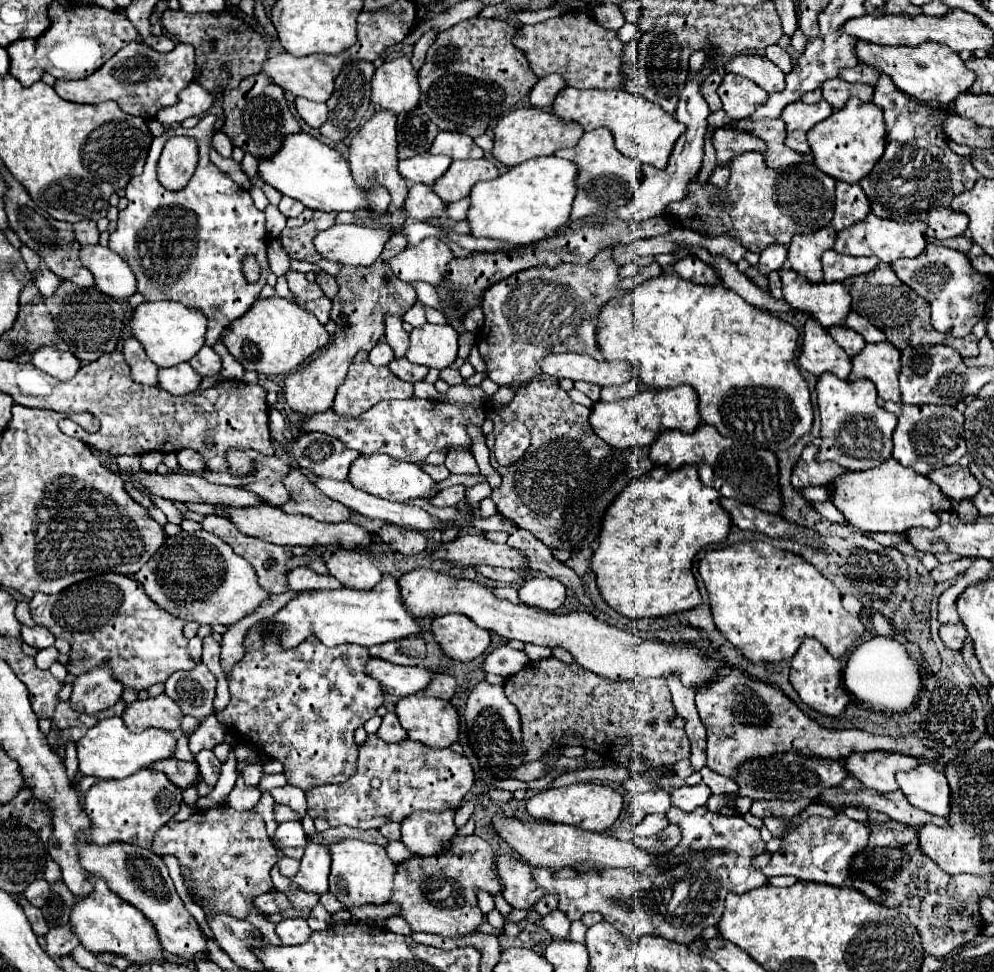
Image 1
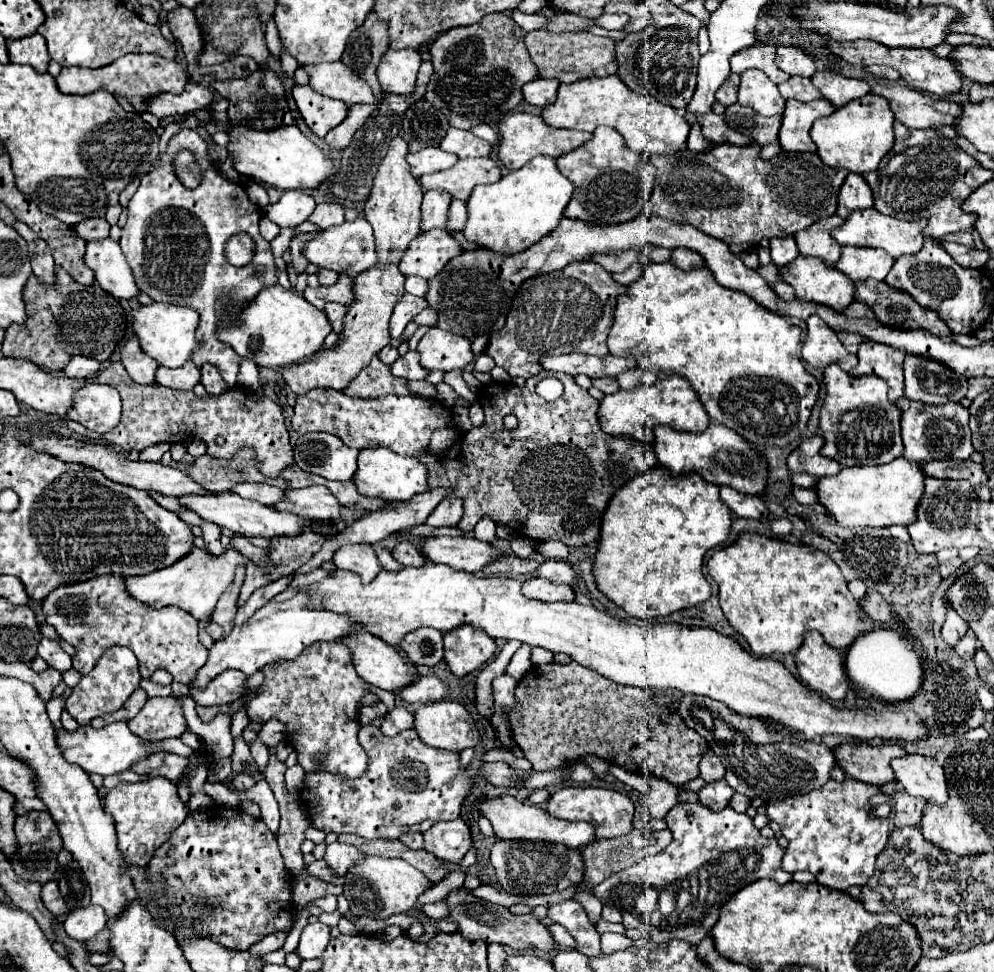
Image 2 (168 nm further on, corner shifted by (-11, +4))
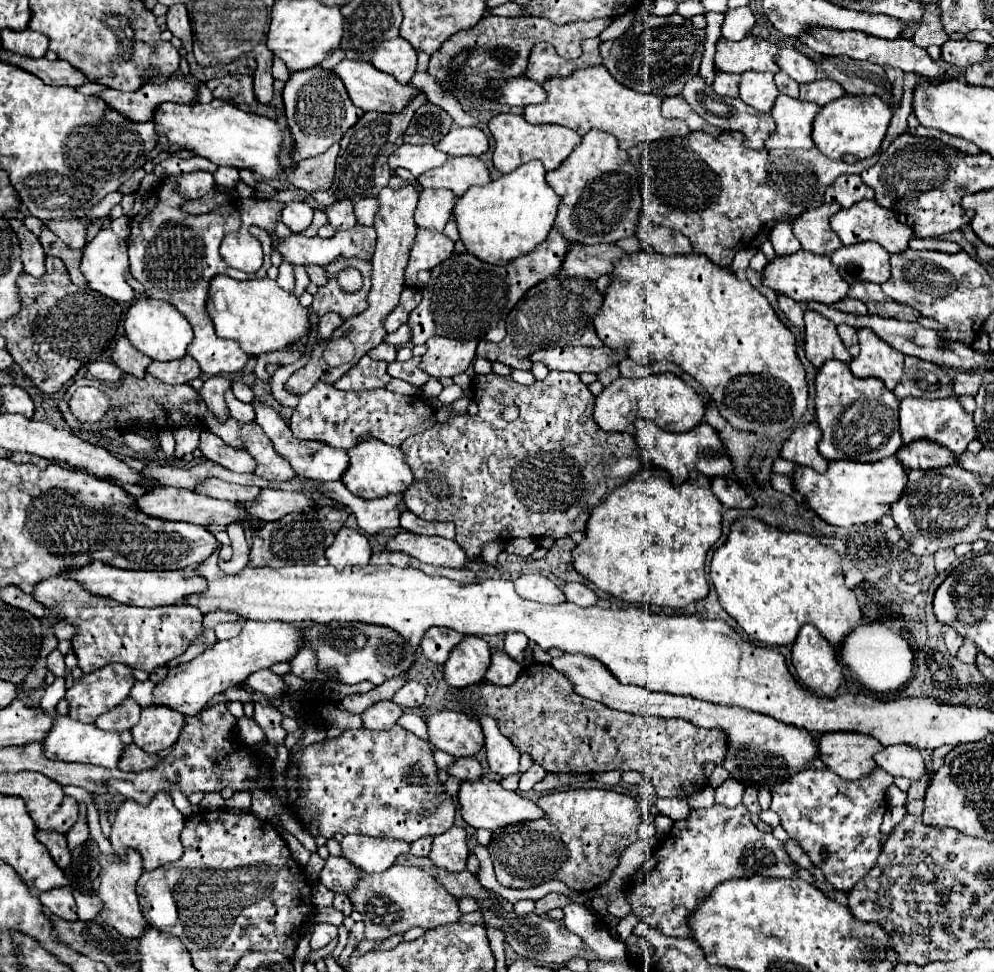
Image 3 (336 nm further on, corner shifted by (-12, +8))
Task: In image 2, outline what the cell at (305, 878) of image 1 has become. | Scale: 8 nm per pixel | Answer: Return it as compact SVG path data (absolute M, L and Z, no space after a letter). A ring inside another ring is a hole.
M331 843L327 845L327 851L325 851L325 863L331 867L331 871L339 877L343 877L347 873L347 869L361 857L363 853L353 847L353 845L347 845L347 843Z

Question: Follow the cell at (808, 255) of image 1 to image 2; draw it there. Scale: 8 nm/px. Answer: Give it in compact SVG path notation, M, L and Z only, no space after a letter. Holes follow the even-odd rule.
M833 215L795 233L799 253L805 257L817 257L829 267L835 267L841 255L841 245L831 237L831 229L839 225L843 225L843 219L839 215Z

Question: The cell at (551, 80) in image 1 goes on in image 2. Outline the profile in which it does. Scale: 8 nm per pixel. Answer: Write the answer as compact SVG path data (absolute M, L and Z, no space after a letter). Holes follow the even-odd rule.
M535 79L523 85L523 97L531 105L545 107L545 105L555 103L557 87L559 87L559 79Z

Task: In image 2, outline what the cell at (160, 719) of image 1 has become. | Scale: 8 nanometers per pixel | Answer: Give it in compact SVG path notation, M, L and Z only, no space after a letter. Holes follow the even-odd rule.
M173 695L147 699L145 707L129 721L129 729L147 741L181 737L187 731L181 699Z

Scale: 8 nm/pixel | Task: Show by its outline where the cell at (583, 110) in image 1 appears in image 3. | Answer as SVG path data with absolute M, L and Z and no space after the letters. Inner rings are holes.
M604 65L578 69L564 79L548 79L542 83L546 91L546 101L540 105L528 105L524 109L524 119L528 123L556 123L586 135L590 129L600 129L618 139L618 145L626 151L646 141L658 141L668 137L684 137L690 133L684 121L664 119L660 113L662 99L656 95L644 95L620 85Z

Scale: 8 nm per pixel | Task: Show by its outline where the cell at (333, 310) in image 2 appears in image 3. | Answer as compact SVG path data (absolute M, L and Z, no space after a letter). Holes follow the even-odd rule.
M328 313L324 317L320 317L320 323L318 323L318 333L320 333L320 339L326 341L332 337L334 329L338 329L342 323L342 317L336 315L336 313Z

